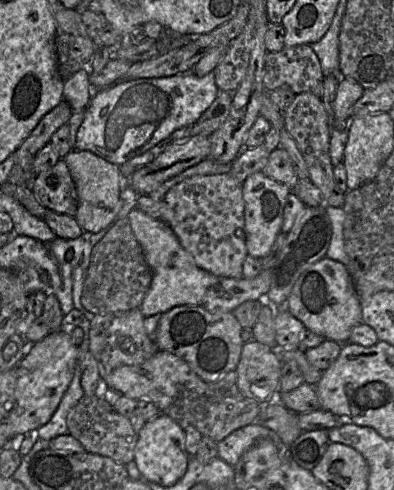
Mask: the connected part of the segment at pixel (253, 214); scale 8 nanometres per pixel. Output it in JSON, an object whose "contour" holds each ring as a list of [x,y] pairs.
{"contour":[[[262,171],[251,174],[242,184],[244,200],[244,233],[247,254],[255,259],[268,255],[275,239],[281,232],[284,206],[292,190]]]}

